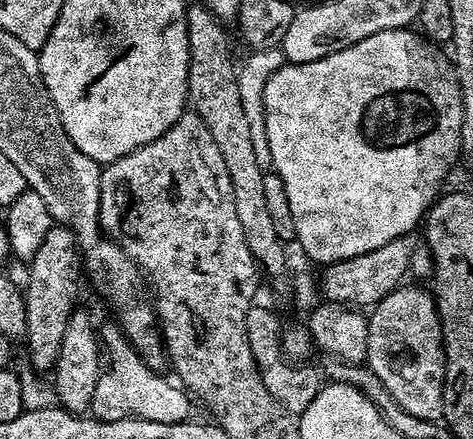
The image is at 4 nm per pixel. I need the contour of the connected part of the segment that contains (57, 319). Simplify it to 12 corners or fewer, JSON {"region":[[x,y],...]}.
{"region":[[52,224],[24,292],[30,368],[54,370],[85,273]]}

